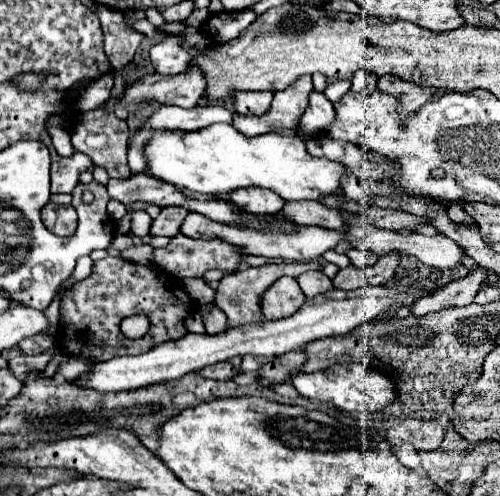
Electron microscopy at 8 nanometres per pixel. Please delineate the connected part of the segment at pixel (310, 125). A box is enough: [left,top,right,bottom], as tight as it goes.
[300,90,334,138]

